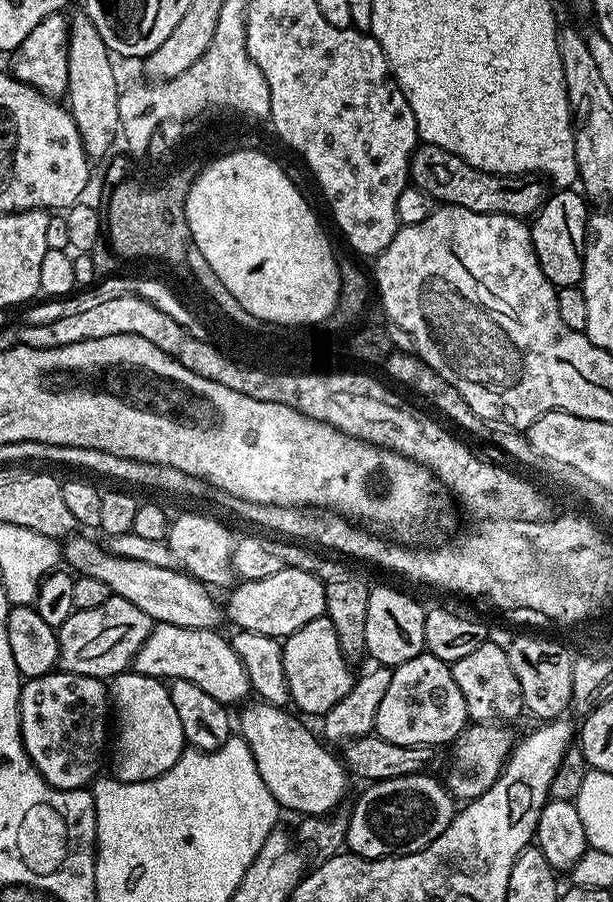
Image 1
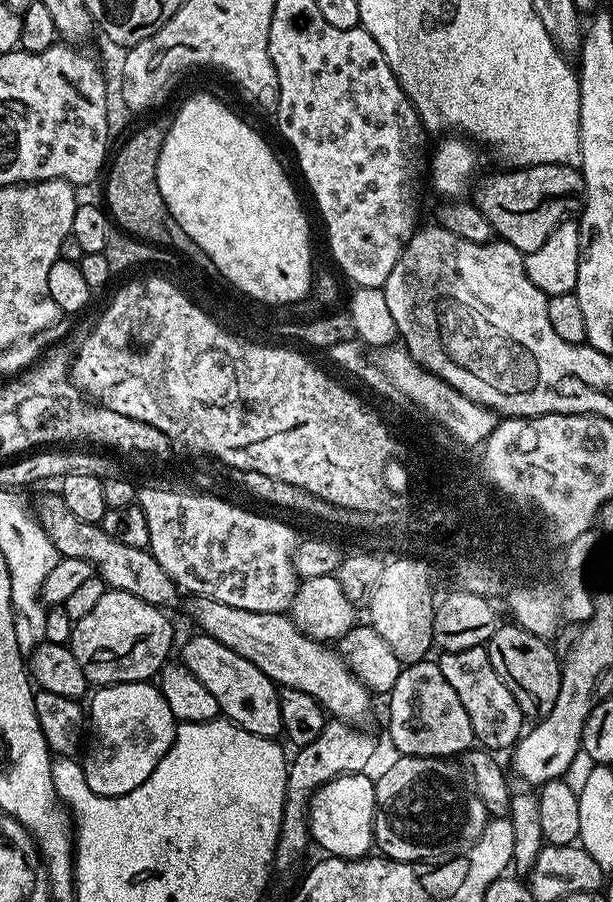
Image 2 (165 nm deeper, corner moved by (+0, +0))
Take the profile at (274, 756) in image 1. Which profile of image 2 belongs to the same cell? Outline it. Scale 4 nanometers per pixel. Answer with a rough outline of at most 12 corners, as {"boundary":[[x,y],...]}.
{"boundary":[[326,782],[308,802],[311,839],[328,856],[373,851],[376,782]]}

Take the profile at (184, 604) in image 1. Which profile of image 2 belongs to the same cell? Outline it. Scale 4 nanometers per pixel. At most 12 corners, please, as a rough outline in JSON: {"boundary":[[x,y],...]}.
{"boundary":[[197,596],[201,633],[329,717],[363,725],[373,693],[285,613]]}

